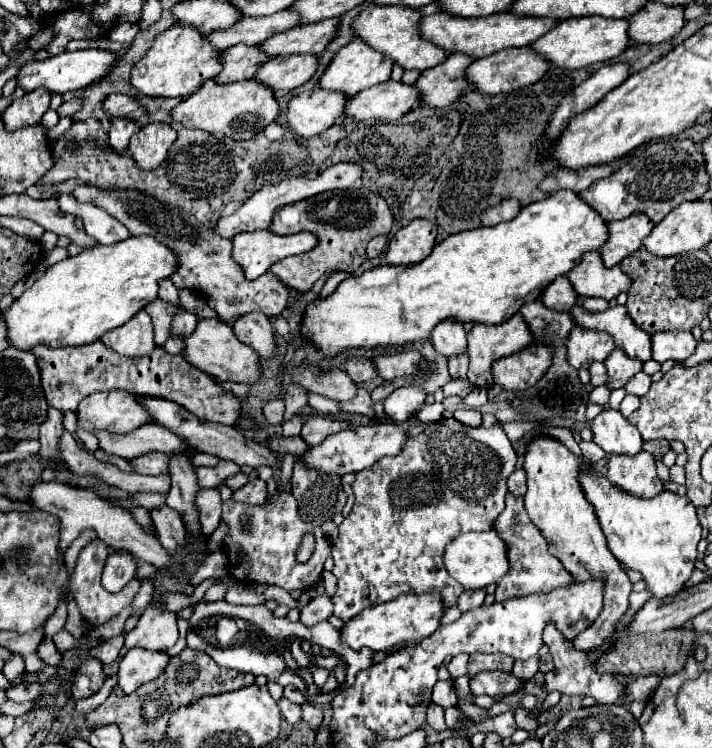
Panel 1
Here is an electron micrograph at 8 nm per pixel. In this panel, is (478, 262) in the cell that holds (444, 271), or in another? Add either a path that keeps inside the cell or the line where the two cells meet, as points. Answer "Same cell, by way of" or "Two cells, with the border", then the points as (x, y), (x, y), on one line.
Same cell, by way of (457, 258)

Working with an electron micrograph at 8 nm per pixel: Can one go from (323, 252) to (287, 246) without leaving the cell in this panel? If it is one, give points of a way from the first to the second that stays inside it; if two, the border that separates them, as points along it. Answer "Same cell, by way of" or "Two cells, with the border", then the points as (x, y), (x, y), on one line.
Two cells, with the border (268, 229), (269, 232), (279, 236), (295, 235), (299, 232), (312, 232), (317, 237), (317, 245), (311, 251), (285, 258), (272, 265), (269, 271)

